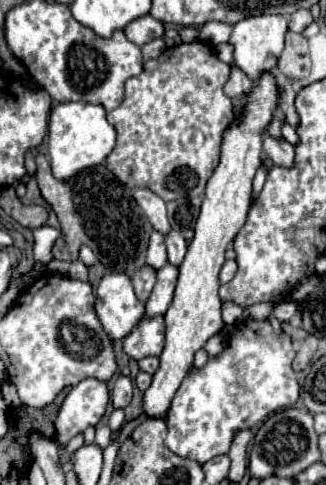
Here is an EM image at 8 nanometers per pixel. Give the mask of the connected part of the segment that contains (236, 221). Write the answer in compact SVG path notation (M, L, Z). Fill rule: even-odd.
M265 74L253 90L245 114L237 118L225 132L221 162L205 188L205 200L201 204L201 214L195 224L195 238L189 244L183 264L179 266L179 282L175 288L175 298L167 310L167 334L165 348L159 356L159 370L153 374L151 386L143 392L141 410L147 418L165 418L171 400L181 386L185 374L193 366L193 354L205 346L205 342L219 334L221 320L221 298L219 298L219 270L225 262L225 250L243 228L249 206L251 206L251 182L261 164L261 142L263 130L271 122L273 110L277 106L277 82L273 76Z

